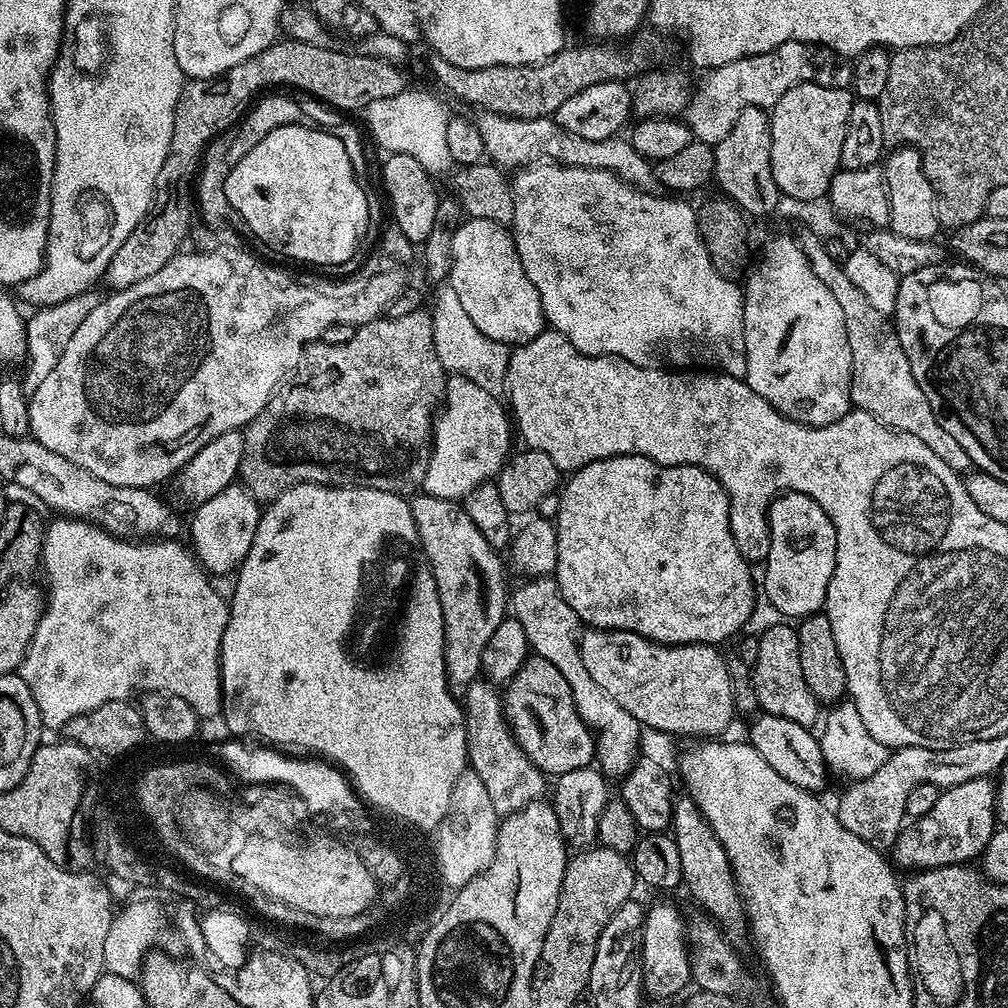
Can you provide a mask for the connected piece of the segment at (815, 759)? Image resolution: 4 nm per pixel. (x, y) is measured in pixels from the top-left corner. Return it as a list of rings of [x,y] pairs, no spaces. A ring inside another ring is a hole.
[[[769,712],[757,715],[752,722],[747,739],[754,750],[758,750],[758,754],[762,754],[766,762],[770,762],[770,767],[778,770],[778,774],[782,774],[786,782],[794,782],[794,786],[807,792],[819,793],[820,787],[828,780],[830,769],[824,761],[817,733],[809,725],[790,722],[790,718],[778,718]]]

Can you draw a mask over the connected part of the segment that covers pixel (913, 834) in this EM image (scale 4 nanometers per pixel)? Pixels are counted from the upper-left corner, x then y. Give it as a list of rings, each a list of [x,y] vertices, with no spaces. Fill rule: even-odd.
[[[987,776],[974,778],[970,782],[943,789],[936,805],[922,814],[922,818],[912,820],[896,837],[890,856],[900,870],[968,864],[975,856],[976,859],[983,857],[984,848],[997,827],[996,785]]]

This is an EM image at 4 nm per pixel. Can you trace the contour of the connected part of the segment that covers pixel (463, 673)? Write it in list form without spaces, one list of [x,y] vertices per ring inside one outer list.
[[[416,494],[410,503],[423,557],[432,568],[442,602],[448,687],[453,693],[463,694],[470,682],[481,675],[482,650],[486,650],[486,642],[490,642],[510,608],[510,588],[504,585],[501,553],[492,548],[466,508],[457,501]]]

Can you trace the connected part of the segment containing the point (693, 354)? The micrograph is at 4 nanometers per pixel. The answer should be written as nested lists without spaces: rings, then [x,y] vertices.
[[[548,162],[525,166],[511,177],[514,214],[510,231],[512,240],[516,243],[518,258],[522,262],[522,270],[526,270],[526,278],[530,278],[530,282],[534,282],[534,286],[538,290],[538,298],[542,298],[545,321],[555,331],[563,334],[578,351],[587,356],[616,356],[620,360],[634,362],[634,366],[643,368],[667,366],[672,370],[711,370],[713,373],[725,376],[746,377],[744,293],[737,281],[727,280],[725,276],[718,274],[718,270],[714,270],[714,262],[710,262],[710,254],[706,250],[703,238],[700,237],[696,208],[688,205],[684,201],[687,199],[684,198],[641,192],[610,170],[565,166],[560,162],[544,163]]]

